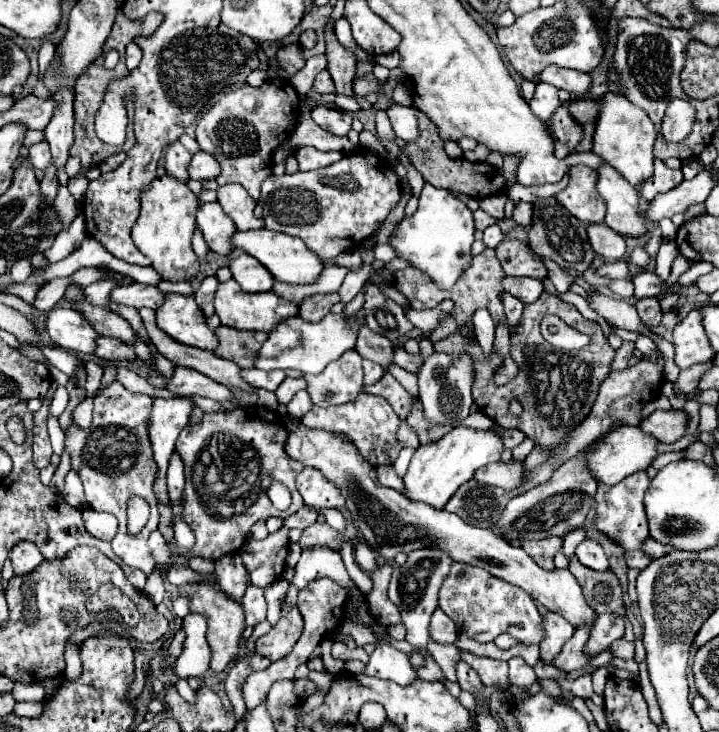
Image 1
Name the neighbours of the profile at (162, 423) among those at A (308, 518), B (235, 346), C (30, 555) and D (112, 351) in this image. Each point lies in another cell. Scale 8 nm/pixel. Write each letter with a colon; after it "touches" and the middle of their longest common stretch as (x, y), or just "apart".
A: apart
B: apart
C: apart
D: apart

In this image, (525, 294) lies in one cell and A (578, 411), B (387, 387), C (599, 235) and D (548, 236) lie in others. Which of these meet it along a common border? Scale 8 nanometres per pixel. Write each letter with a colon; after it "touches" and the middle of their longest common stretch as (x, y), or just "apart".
A: touches (534, 298)
B: apart
C: apart
D: apart

